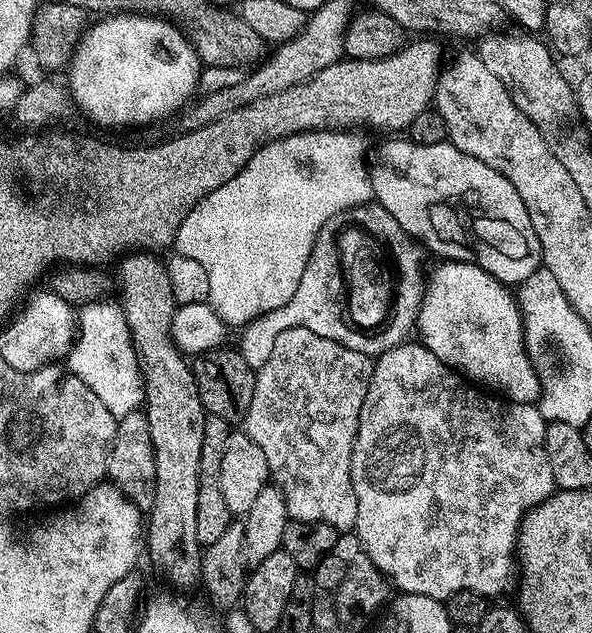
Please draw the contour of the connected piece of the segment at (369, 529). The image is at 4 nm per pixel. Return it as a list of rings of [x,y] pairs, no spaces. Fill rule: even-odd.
[[[407,340],[377,355],[368,384],[368,396],[364,396],[364,408],[360,408],[360,424],[356,432],[350,469],[350,479],[356,492],[354,530],[372,564],[376,564],[378,571],[393,585],[395,582],[399,586],[397,589],[404,594],[419,594],[445,600],[461,590],[471,590],[485,596],[500,593],[510,578],[510,564],[512,566],[514,562],[518,525],[522,522],[523,513],[550,497],[556,490],[552,464],[548,464],[548,452],[544,448],[546,424],[547,421],[542,418],[537,405],[512,402],[471,384],[453,366],[445,366],[421,341]]]

